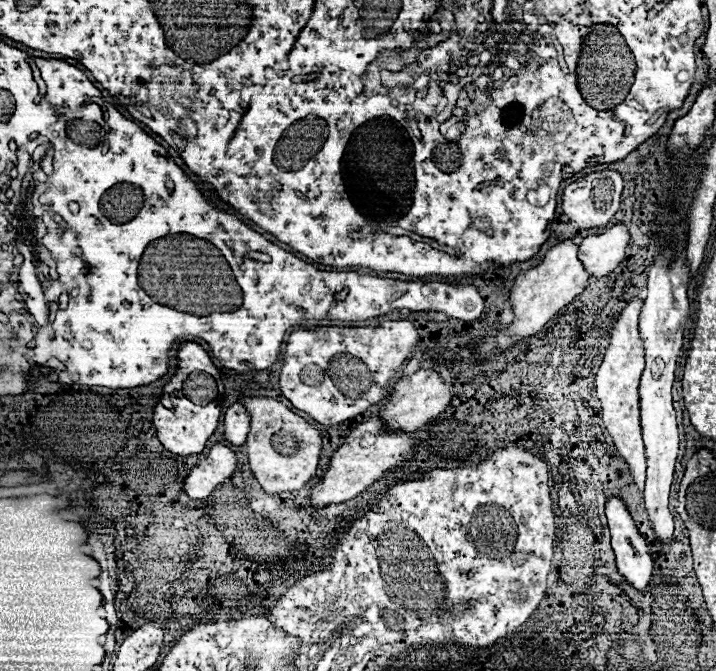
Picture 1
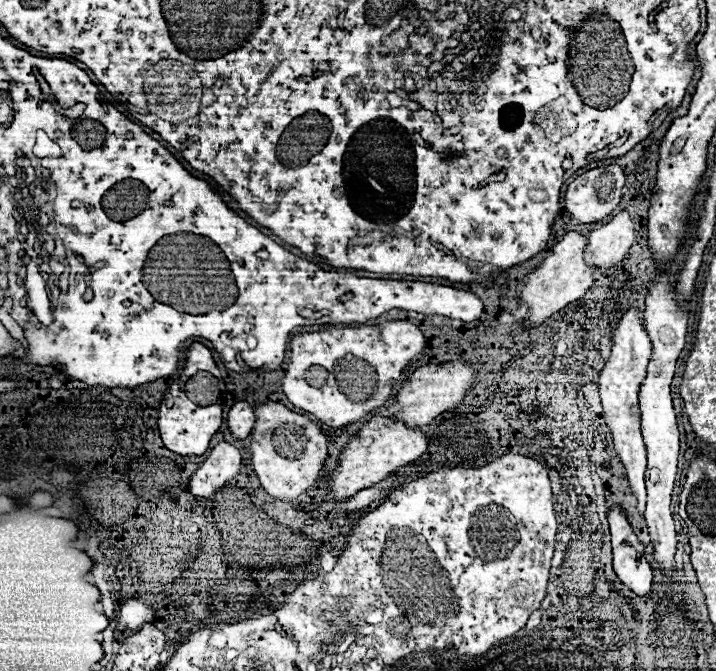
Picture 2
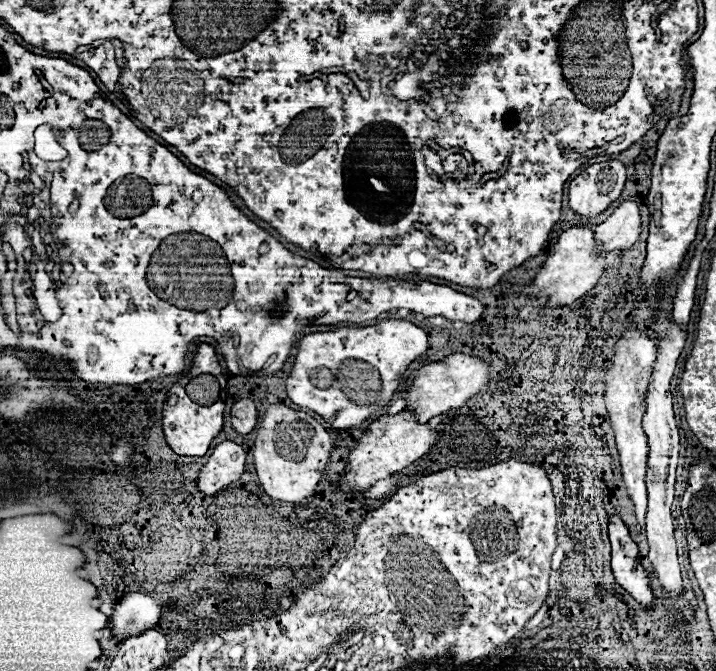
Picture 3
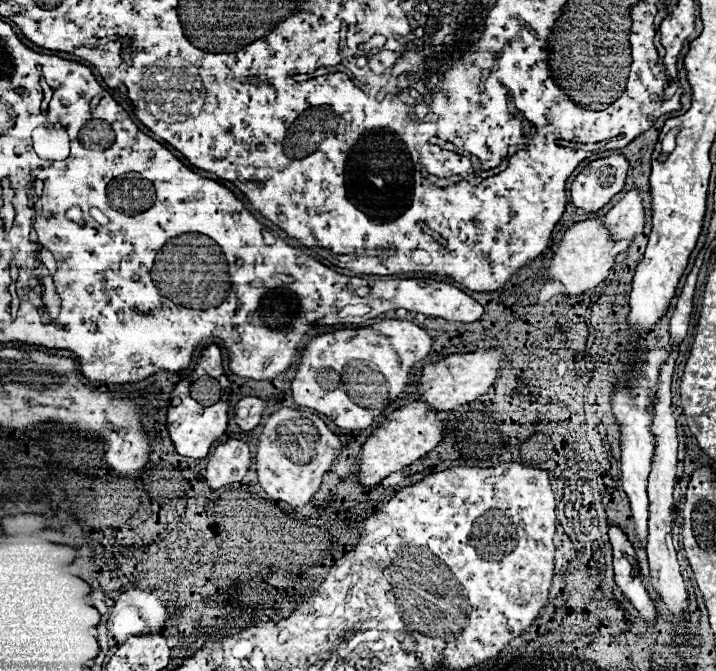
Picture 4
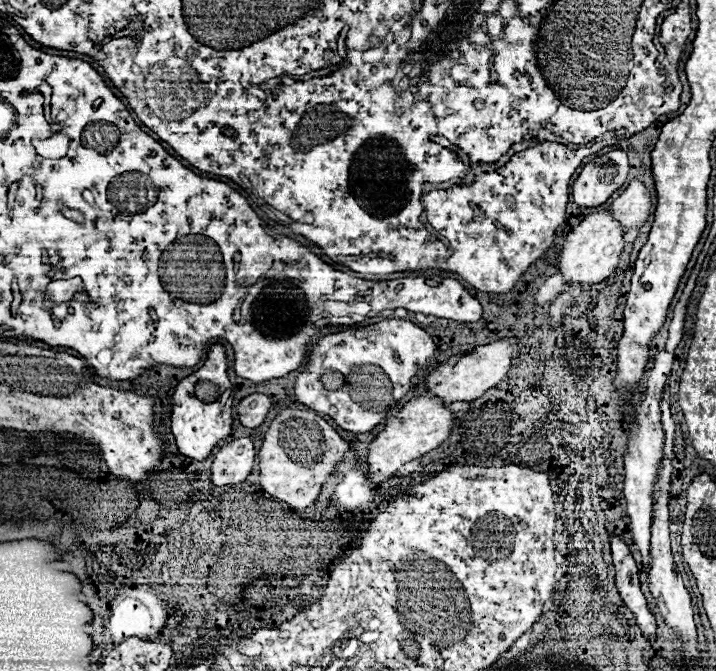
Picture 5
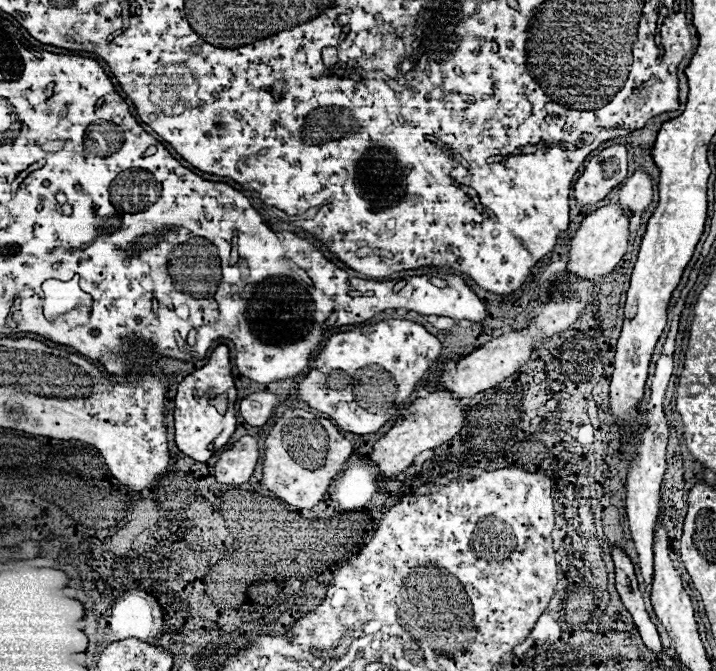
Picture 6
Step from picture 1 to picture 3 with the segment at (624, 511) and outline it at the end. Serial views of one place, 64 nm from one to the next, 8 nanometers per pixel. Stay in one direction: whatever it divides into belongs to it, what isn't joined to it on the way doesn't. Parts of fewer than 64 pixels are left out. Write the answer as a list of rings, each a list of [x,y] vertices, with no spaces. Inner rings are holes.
[[[620,518],[610,520],[610,542],[612,542],[612,572],[616,582],[630,592],[630,596],[644,608],[652,606],[652,590],[648,586],[646,570],[638,558],[638,546],[630,538],[628,528]]]

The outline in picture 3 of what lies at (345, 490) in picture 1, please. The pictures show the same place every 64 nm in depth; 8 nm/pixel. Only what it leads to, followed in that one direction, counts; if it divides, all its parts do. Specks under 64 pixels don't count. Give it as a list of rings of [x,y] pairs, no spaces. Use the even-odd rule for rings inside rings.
[[[402,410],[394,416],[380,416],[368,426],[366,434],[358,440],[356,448],[350,452],[346,474],[340,480],[342,490],[352,490],[352,488],[364,490],[374,486],[378,480],[384,480],[392,476],[394,472],[404,470],[414,460],[422,458],[430,450],[430,446],[436,442],[436,438],[438,436],[430,428],[430,424],[420,424],[416,416],[410,414],[410,410]]]

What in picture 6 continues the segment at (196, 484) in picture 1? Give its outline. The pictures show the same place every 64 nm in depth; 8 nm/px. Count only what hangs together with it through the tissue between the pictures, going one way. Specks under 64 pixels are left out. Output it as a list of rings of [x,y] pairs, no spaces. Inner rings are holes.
[[[242,436],[226,452],[220,454],[220,460],[214,466],[214,476],[222,484],[244,484],[254,474],[258,458],[258,440],[254,436]]]

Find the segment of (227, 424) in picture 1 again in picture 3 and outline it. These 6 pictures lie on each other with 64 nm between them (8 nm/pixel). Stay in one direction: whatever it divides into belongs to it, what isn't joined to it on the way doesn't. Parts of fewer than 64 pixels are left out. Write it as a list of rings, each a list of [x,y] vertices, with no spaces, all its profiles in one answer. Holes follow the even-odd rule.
[[[250,398],[238,400],[232,406],[232,426],[236,428],[238,434],[248,434],[254,430],[254,426],[258,424],[258,408],[256,402]]]

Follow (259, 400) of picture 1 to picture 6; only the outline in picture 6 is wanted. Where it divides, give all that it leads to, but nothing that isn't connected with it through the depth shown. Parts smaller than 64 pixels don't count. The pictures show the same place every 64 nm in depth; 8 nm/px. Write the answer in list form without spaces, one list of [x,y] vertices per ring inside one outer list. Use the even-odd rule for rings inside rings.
[[[286,410],[266,438],[262,482],[284,502],[310,510],[324,498],[330,482],[342,474],[342,466],[352,452],[350,440],[346,440],[330,420],[306,410]]]

